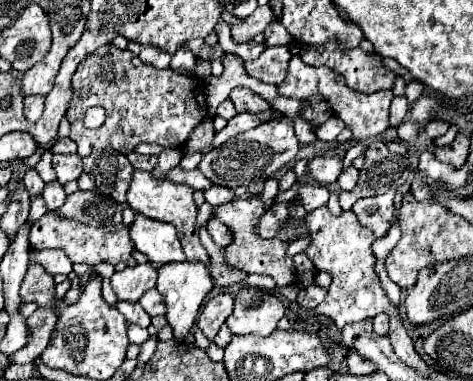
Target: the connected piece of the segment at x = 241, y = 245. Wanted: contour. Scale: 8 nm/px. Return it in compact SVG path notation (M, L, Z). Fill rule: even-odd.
M249 197L249 199L233 199L229 203L217 205L213 207L213 217L223 221L231 231L233 231L233 243L225 247L227 251L227 263L245 271L245 273L261 273L261 275L269 275L275 279L275 283L281 285L291 285L293 283L293 259L289 259L285 255L287 251L287 243L279 241L279 239L271 239L271 241L261 241L261 237L257 237L253 233L257 221L263 215L263 203L259 197Z

